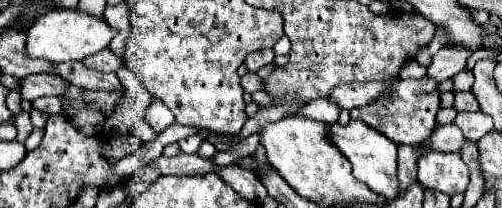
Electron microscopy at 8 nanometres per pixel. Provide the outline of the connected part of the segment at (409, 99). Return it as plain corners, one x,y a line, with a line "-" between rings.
429,77
423,79
399,79
393,83
389,95
377,99
371,105
351,109
351,117
365,121
369,127
383,133
393,143
407,143
407,145
421,145
435,127
435,115
439,109
439,91
437,83

